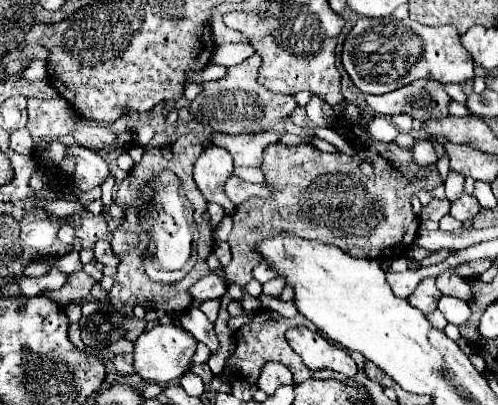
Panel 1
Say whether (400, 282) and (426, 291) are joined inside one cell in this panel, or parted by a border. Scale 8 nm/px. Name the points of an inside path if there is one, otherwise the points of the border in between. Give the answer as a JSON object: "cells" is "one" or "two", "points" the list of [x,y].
{"cells":"two","points":[[407,299],[417,288],[417,285],[423,279],[430,276]]}

